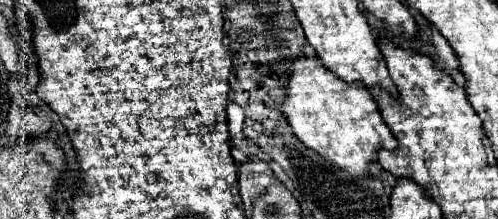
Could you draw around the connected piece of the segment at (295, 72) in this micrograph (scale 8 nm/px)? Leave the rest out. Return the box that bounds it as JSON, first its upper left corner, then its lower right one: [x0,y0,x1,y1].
[279,57,397,175]

